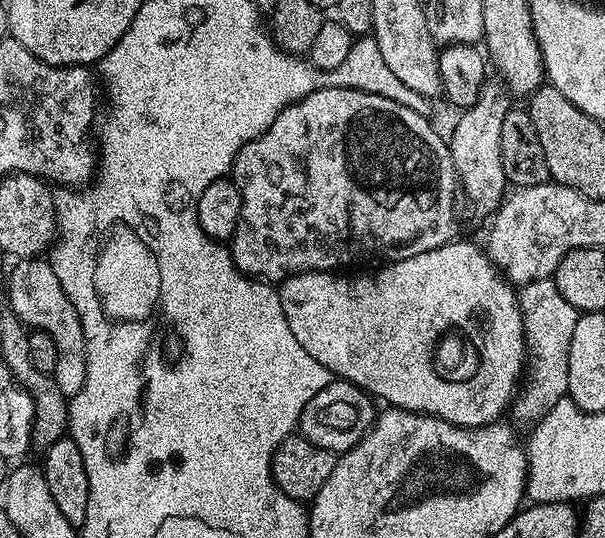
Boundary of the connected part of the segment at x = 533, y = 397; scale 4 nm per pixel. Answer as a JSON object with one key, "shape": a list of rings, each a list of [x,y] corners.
{"shape":[[[552,278],[543,280],[533,280],[531,283],[524,285],[518,292],[518,301],[520,303],[521,317],[524,319],[524,333],[526,350],[530,355],[527,363],[527,376],[525,379],[523,398],[518,398],[511,407],[511,415],[517,419],[518,426],[526,425],[532,427],[544,418],[551,408],[559,403],[559,399],[568,396],[569,381],[570,381],[570,347],[571,336],[580,318],[580,312],[575,307],[568,303],[567,299],[559,292],[558,285],[555,284]]]}

